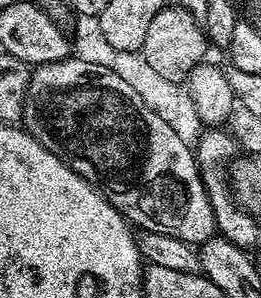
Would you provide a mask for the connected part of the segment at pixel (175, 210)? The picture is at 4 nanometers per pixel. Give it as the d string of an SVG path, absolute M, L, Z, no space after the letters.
M69 56L54 64L35 67L28 80L22 126L42 148L57 154L78 176L96 187L133 227L162 232L195 246L215 235L214 212L191 145L177 137L169 124L134 92L131 84L103 64L90 64Z

